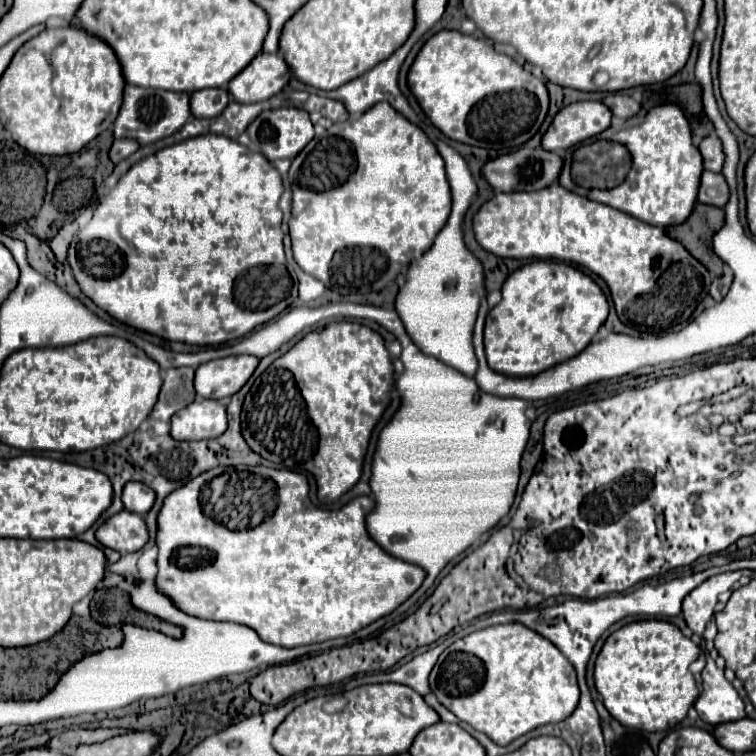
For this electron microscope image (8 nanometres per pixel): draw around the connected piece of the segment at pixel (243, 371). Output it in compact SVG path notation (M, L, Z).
M249 354L227 356L201 364L195 372L195 390L203 398L229 398L245 386L257 364L259 360Z

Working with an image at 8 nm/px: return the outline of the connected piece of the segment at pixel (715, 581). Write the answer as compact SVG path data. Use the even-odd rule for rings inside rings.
M751 570L723 572L719 576L705 580L701 586L697 586L697 590L693 590L689 596L685 596L685 602L683 602L685 620L687 622L709 622L715 612L715 606L717 606L717 596L721 592L731 590L731 586L741 576L751 576Z

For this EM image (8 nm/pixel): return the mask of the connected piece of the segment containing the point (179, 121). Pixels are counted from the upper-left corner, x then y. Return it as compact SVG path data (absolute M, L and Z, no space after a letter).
M127 84L123 106L121 106L117 122L115 122L117 124L115 136L117 138L135 138L141 146L145 146L145 144L151 144L155 140L171 136L173 132L183 128L183 124L189 118L191 118L189 94L155 90L155 88L141 88L141 86Z

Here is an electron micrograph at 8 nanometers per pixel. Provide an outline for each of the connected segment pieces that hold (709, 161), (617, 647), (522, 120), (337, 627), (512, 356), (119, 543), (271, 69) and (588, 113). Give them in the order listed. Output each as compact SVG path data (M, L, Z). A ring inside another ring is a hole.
M717 134L707 136L701 144L699 150L703 154L703 162L705 162L705 170L713 170L713 172L721 172L723 164L725 164L725 152L721 146L721 140L717 138Z
M639 620L631 622L617 632L613 632L603 650L597 656L595 662L595 688L603 698L605 708L611 712L611 716L621 722L627 728L635 730L647 730L647 732L659 732L675 728L685 716L687 710L693 706L693 702L699 696L699 688L695 684L693 674L689 672L689 664L695 662L701 654L701 648L693 644L683 632L665 620Z
M441 30L425 42L409 70L409 86L423 112L447 138L495 150L499 154L513 152L527 140L531 140L539 132L545 114L549 112L549 92L539 78L523 70L509 56L499 54L495 48L489 48L483 40L461 34L457 30Z
M257 466L257 492L243 514L227 508L227 514L207 516L203 488L219 474L221 470L209 470L169 494L157 518L157 588L183 612L247 624L261 640L293 648L349 636L391 614L423 584L425 572L419 566L393 558L369 536L365 518L375 506L371 496L357 496L339 509L324 509L311 502L305 474Z
M535 260L515 270L503 284L503 300L485 322L489 366L507 376L535 376L577 356L609 314L603 290L581 270L553 260Z
M121 510L99 526L97 540L107 548L113 548L121 554L129 554L141 550L147 544L149 530L141 516L129 510Z
M259 54L229 82L229 94L241 102L261 102L279 94L291 78L291 70L281 54Z
M575 102L565 106L543 136L545 150L567 150L611 126L611 110L603 102Z

